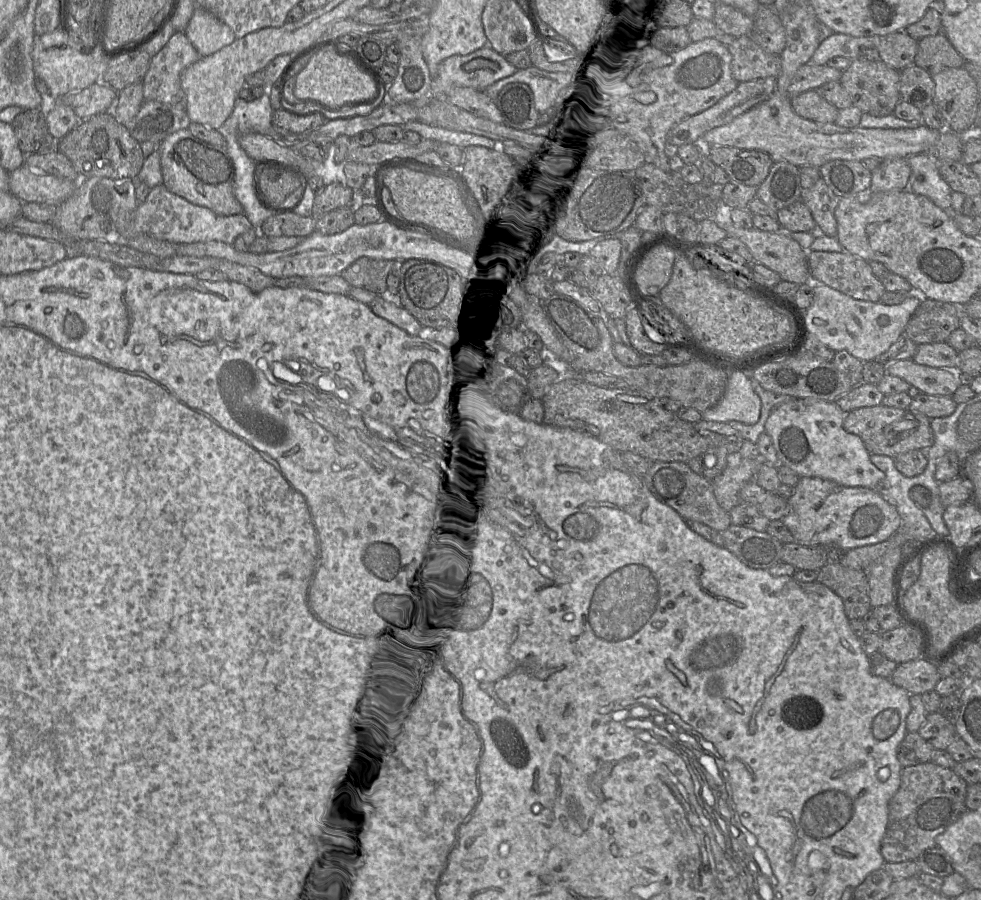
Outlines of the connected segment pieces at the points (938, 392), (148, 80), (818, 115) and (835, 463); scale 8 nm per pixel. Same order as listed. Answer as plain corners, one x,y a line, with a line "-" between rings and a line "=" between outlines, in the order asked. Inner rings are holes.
913,359
898,360
887,365
887,373
907,381
912,392
936,396
951,396
961,385
960,369
929,367
=
175,32
167,44
151,57
148,71
142,80
144,100
186,108
181,75
201,58
185,33
=
808,90
791,100
795,113
802,118
821,123
834,123
839,110
817,90
=
792,399
771,411
765,433
771,438
781,464
799,477
819,477
846,487
879,490
885,474
871,462
862,439
844,429
847,413
834,401

